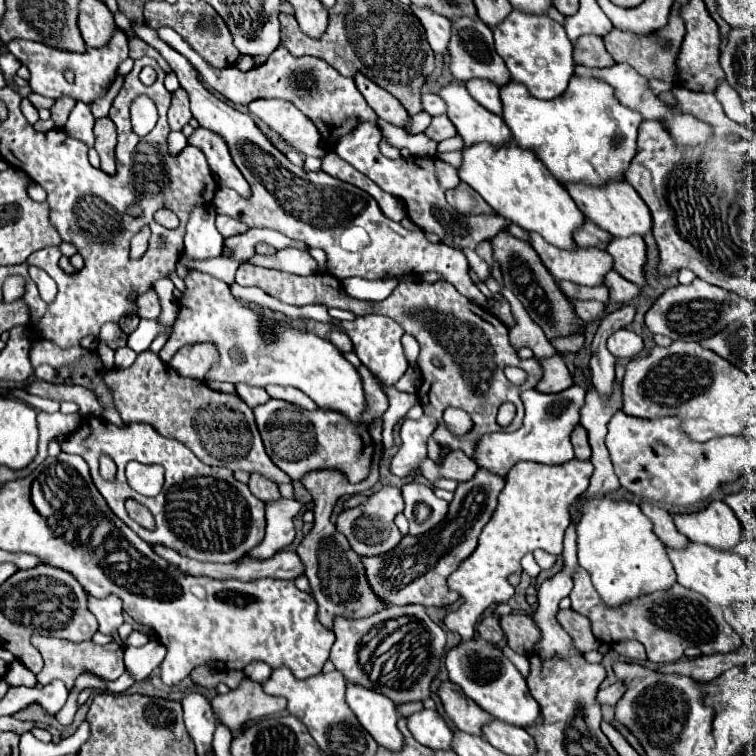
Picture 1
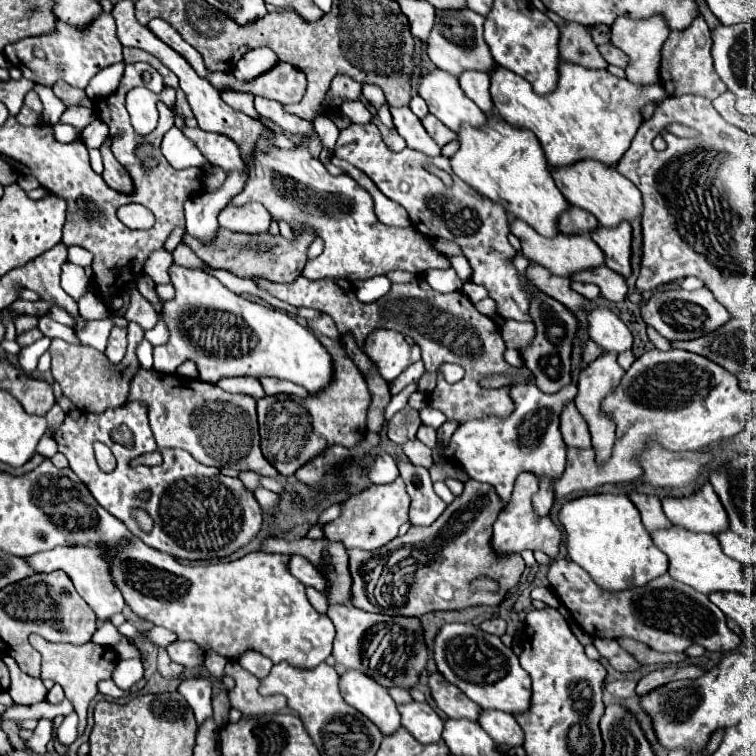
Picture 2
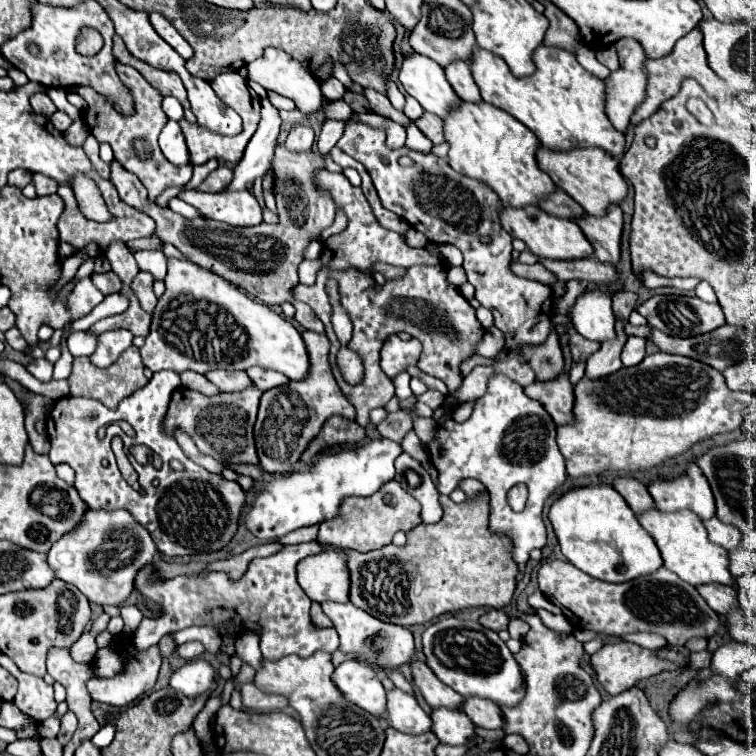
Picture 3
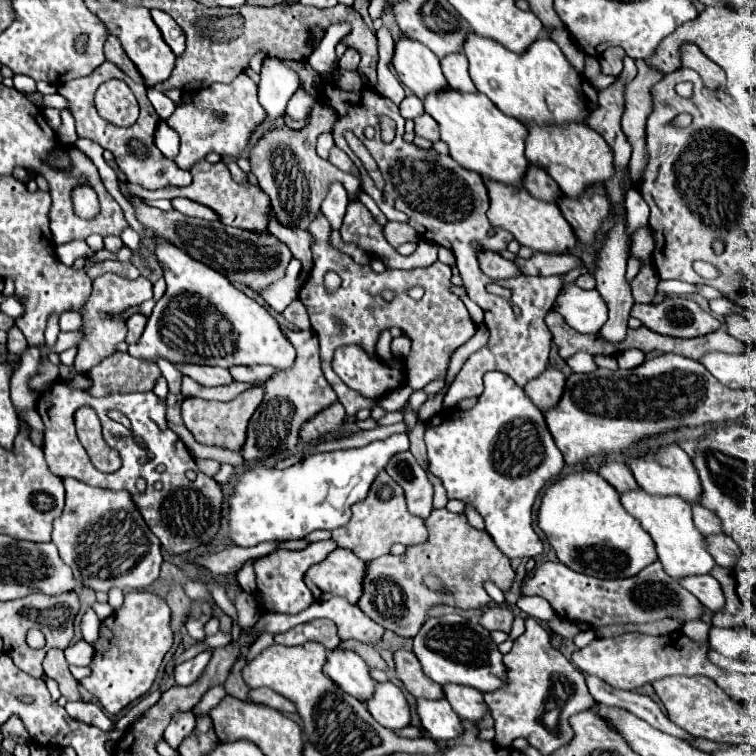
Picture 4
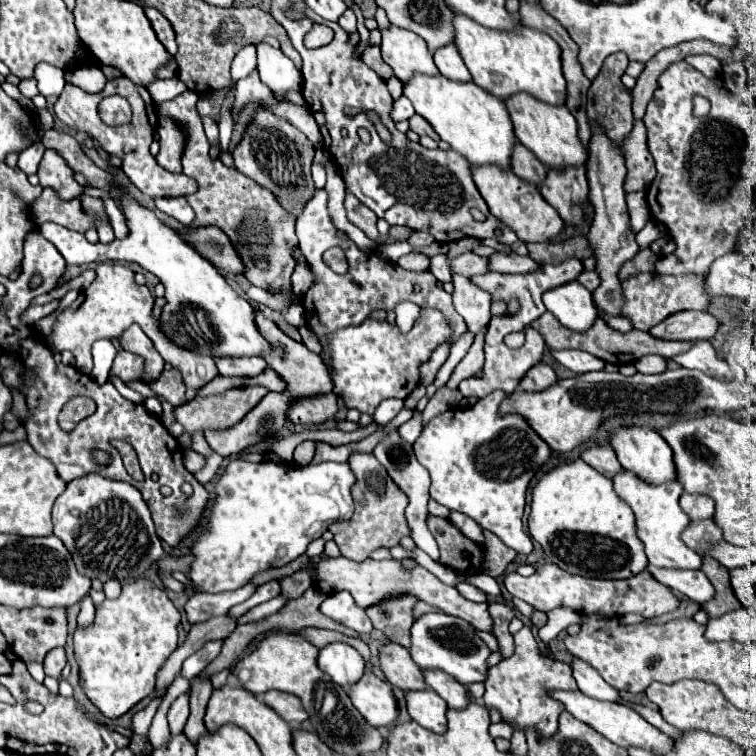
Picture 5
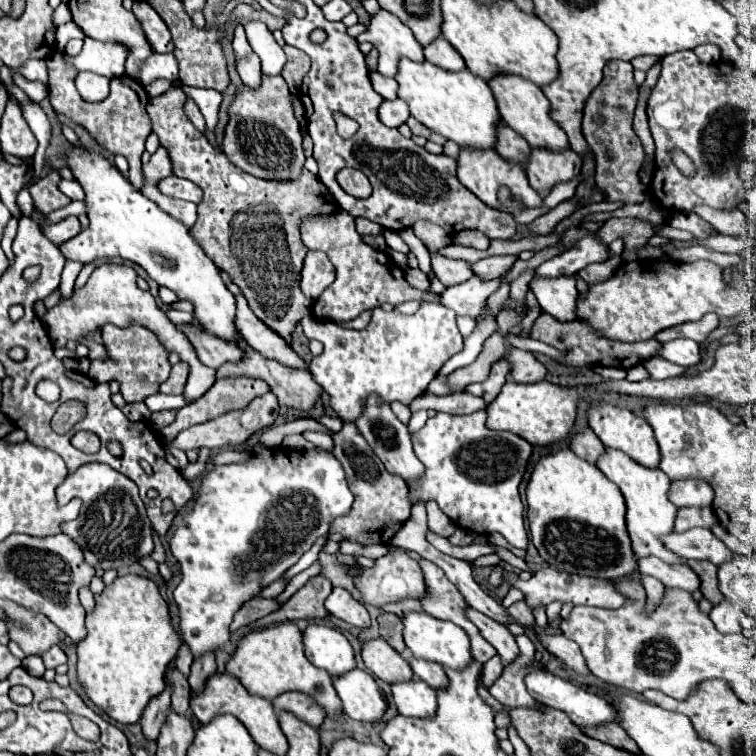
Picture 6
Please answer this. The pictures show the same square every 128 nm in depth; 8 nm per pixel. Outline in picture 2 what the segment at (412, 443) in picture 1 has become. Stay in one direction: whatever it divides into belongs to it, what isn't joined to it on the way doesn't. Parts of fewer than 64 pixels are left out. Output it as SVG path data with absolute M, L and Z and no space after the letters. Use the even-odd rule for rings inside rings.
M425 406L420 411L420 418L423 424L432 426L434 429L440 428L446 422L446 416L440 410L434 410L430 406ZM380 454L376 456L376 462L372 464L368 476L374 484L390 484L398 478L398 466L390 454Z

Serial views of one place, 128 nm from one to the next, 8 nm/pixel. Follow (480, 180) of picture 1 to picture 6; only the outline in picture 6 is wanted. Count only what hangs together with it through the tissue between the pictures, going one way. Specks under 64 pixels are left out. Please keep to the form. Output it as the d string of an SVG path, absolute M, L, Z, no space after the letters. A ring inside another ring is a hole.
M408 58L400 60L396 80L400 84L398 98L406 100L410 114L428 126L432 132L442 134L446 140L456 142L460 148L472 150L494 150L496 132L500 124L500 112L488 84L474 76L470 70L448 72L430 62L412 62Z

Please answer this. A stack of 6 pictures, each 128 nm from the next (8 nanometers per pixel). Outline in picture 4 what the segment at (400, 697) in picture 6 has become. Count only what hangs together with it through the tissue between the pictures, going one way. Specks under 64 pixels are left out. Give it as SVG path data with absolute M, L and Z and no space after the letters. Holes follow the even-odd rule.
M418 698L418 716L422 720L422 728L434 740L452 740L462 736L464 726L460 716L452 710L452 706L442 700L422 700Z

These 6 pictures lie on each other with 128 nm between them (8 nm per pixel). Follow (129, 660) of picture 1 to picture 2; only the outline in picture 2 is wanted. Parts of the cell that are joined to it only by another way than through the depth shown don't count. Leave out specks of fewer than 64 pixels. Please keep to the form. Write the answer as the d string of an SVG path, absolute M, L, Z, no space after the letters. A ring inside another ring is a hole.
M120 642L120 644L116 644L114 650L116 650L118 658L138 658L138 660L140 660L140 658L144 656L144 652L142 652L138 646L128 644L128 642Z

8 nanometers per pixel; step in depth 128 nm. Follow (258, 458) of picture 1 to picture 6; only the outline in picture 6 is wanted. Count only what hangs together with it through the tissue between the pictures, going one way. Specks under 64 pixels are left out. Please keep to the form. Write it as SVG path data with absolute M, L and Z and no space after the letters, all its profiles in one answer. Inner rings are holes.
M226 378L226 380L218 380L202 398L198 398L196 402L186 404L184 408L180 408L176 420L174 420L170 426L166 426L166 428L160 432L160 436L162 436L162 440L168 444L168 442L174 440L174 436L176 436L180 430L190 428L190 426L200 424L200 422L214 420L216 416L222 416L224 412L232 412L232 410L246 408L254 398L258 398L258 396L262 396L262 394L266 394L266 392L270 392L270 386L268 386L266 382L262 382L262 380L252 380L252 378Z

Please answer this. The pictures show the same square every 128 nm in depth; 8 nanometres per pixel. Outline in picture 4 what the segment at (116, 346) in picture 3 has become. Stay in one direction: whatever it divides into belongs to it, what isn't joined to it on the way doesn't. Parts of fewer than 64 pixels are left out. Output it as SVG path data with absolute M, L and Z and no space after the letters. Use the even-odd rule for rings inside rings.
M108 272L108 274L100 276L92 282L92 296L88 298L84 314L82 314L82 318L84 318L82 328L86 330L86 336L78 344L78 356L74 360L74 368L78 370L78 374L84 374L84 372L88 372L88 368L100 364L100 360L104 360L104 356L114 354L116 346L125 341L126 320L122 320L118 316L122 310L136 306L136 304L142 304L142 302L152 298L153 284L144 276L140 276L136 280L126 280L118 274Z

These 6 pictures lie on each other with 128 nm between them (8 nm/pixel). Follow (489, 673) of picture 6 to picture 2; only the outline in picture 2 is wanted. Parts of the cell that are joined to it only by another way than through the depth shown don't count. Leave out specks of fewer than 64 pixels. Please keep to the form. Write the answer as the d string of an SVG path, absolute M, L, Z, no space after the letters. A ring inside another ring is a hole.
M494 616L494 618L486 620L486 622L482 622L482 624L480 624L480 630L488 632L488 634L494 634L494 636L502 636L502 634L506 632L506 622L504 622L502 618Z

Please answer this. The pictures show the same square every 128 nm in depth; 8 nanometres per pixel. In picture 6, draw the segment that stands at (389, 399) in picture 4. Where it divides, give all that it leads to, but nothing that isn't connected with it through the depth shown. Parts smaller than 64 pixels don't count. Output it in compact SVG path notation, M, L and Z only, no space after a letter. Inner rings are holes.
M395 401L390 404L390 408L392 408L392 412L396 415L396 417L403 423L408 424L412 413L410 412L408 406L403 405L402 403Z

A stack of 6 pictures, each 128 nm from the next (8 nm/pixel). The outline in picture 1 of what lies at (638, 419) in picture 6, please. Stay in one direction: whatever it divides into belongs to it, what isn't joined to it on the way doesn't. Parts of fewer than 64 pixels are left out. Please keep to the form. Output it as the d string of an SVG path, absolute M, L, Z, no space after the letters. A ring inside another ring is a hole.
M714 500L712 504L708 504L704 510L696 512L696 514L676 514L674 524L690 542L708 544L710 548L716 548L716 550L734 550L734 544L740 544L740 540L744 540L744 528L742 528L740 520L720 500Z

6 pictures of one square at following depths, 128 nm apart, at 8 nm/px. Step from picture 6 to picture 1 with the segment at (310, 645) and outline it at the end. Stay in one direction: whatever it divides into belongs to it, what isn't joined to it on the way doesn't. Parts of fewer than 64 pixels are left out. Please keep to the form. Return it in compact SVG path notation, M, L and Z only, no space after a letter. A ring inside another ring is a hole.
M348 684L346 702L356 714L362 728L370 732L378 746L384 746L390 752L400 752L400 748L404 748L404 736L396 726L398 712L392 700L380 696L374 690Z

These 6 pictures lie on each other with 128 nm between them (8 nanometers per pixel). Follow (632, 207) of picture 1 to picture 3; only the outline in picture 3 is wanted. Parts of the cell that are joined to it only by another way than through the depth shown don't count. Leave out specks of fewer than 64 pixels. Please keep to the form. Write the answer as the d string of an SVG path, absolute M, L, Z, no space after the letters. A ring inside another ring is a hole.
M544 146L536 152L540 168L554 180L558 188L570 194L588 214L604 216L612 204L620 204L628 196L628 184L618 170L618 160L600 148L580 148L574 152L552 152Z

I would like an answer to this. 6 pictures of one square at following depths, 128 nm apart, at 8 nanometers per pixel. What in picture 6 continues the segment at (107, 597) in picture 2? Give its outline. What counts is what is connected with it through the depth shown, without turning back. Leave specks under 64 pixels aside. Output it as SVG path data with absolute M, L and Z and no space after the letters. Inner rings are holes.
M84 464L56 488L56 500L62 506L74 496L82 498L82 510L76 520L62 522L60 528L80 544L84 560L92 564L92 568L100 566L104 572L110 568L120 570L152 554L152 524L138 496L138 486L128 476L104 464Z

